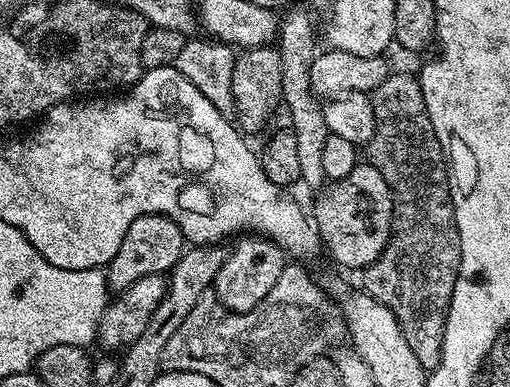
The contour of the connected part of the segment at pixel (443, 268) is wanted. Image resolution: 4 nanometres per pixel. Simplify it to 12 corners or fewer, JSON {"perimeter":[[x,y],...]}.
{"perimeter":[[413,75],[369,93],[394,200],[361,287],[427,370],[460,270],[448,161]]}

